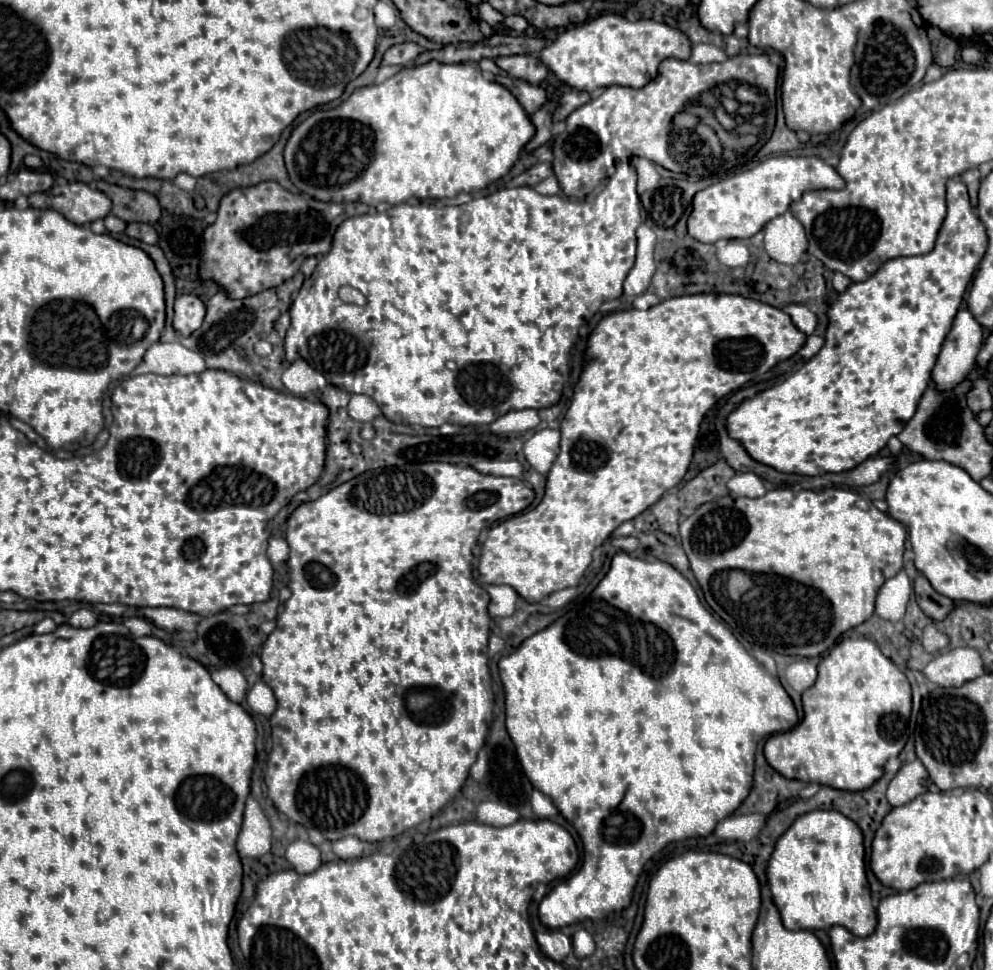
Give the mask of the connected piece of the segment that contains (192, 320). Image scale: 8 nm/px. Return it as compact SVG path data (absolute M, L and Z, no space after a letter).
M181 295L175 299L175 317L173 327L183 337L189 337L195 329L201 327L205 317L205 303L195 295Z

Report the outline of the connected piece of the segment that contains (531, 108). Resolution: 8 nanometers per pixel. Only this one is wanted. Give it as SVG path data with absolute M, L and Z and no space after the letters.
M497 75L495 81L501 83L503 87L507 87L519 99L519 103L523 105L527 115L533 115L547 101L547 95L545 95L545 91L539 85L531 85L527 81L513 79L509 75Z

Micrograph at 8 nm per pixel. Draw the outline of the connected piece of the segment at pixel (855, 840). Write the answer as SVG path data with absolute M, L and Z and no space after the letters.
M811 811L801 815L775 843L767 863L767 881L775 907L779 909L785 929L829 929L841 925L857 937L867 937L875 931L877 913L871 905L869 883L865 877L865 849L859 827L839 811Z

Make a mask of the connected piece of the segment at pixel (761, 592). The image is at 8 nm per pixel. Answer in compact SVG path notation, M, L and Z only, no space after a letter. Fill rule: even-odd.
M779 485L759 499L749 499L749 497L721 497L717 501L705 503L695 509L693 515L689 515L681 523L681 539L683 539L683 549L691 561L691 569L697 577L697 583L703 589L703 597L709 603L709 607L727 623L727 627L733 631L733 635L739 641L747 641L751 645L759 645L763 649L781 653L781 655L801 655L801 657L819 657L825 653L833 643L837 641L839 635L843 635L847 629L853 629L867 621L873 615L875 609L875 597L879 587L887 581L887 577L893 577L901 567L903 567L903 551L905 551L905 537L907 531L905 527L891 519L887 513L881 513L871 501L861 497L855 491L849 489L802 489L799 493L786 485ZM861 501L867 503L867 507L861 507Z

